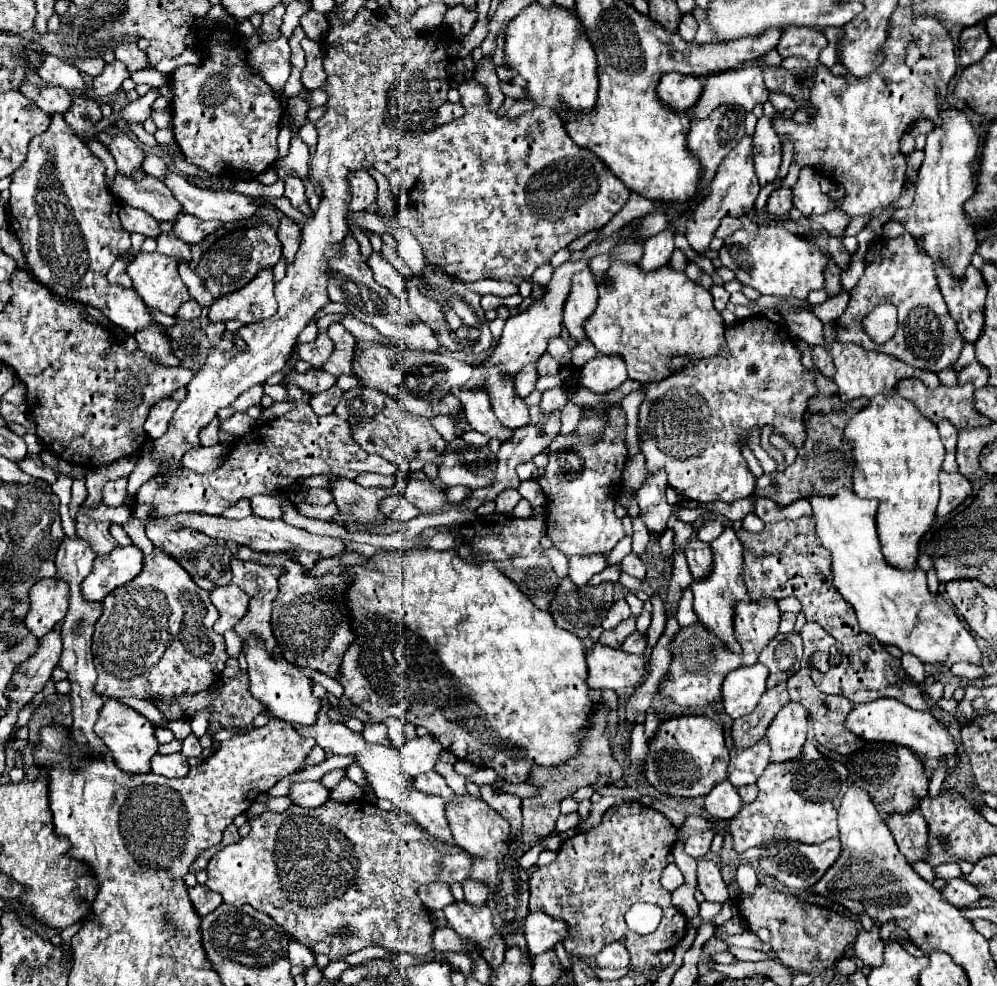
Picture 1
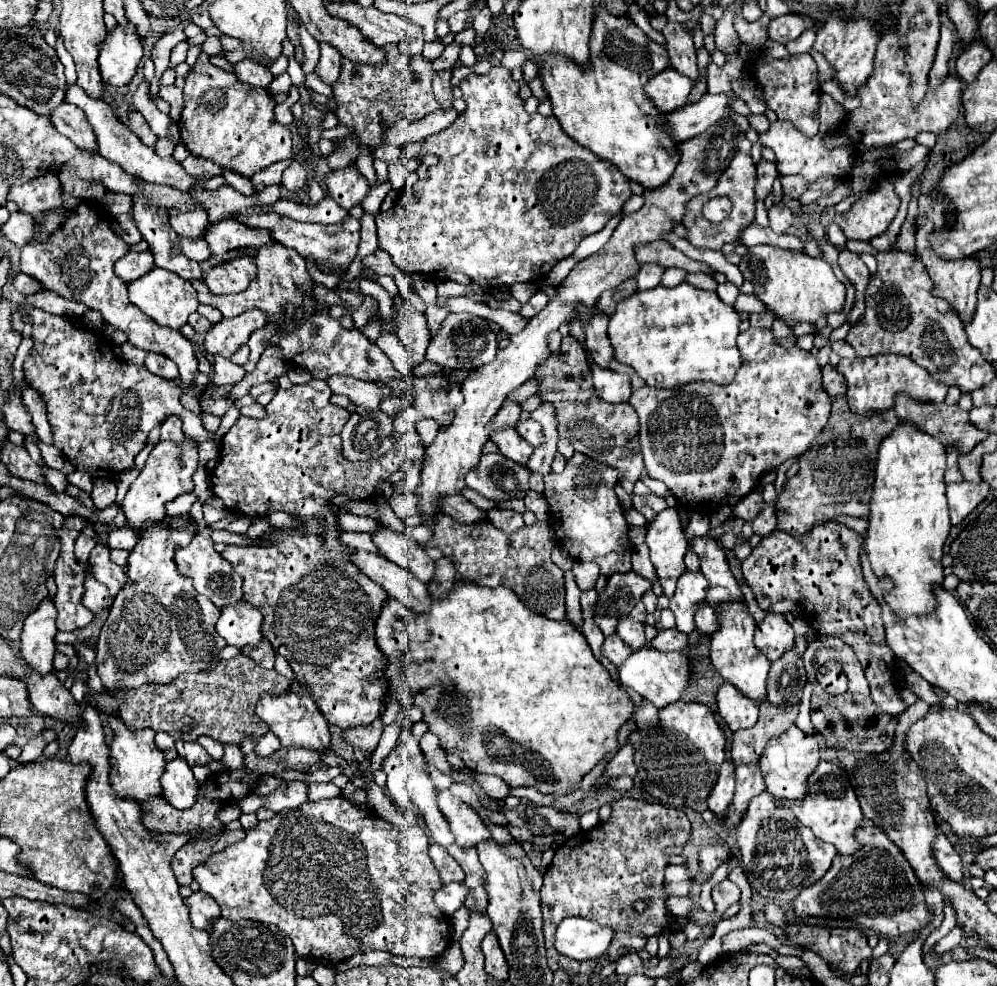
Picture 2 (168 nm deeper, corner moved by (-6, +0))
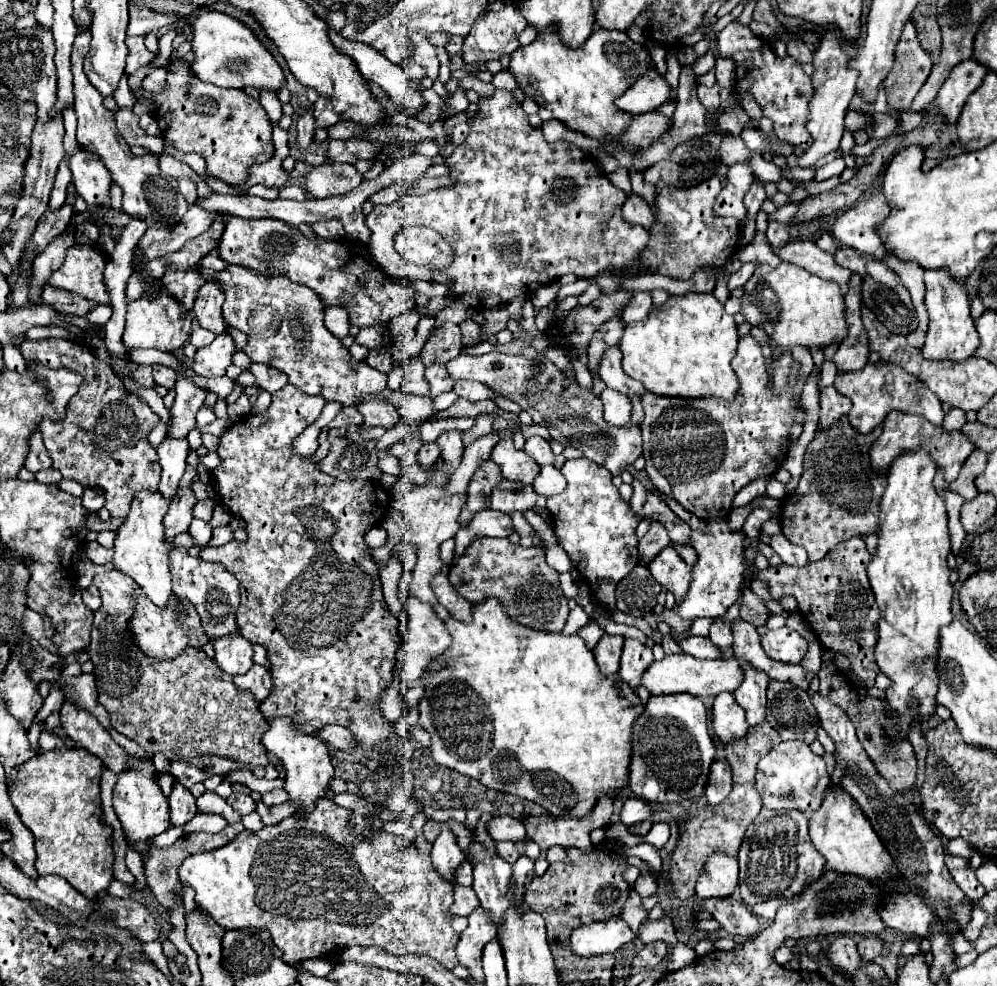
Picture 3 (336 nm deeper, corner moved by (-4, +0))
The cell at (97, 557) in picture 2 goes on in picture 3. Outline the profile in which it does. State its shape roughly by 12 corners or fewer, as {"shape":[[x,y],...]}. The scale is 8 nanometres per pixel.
{"shape":[[95,576],[89,656],[111,726],[167,760],[267,768],[267,720],[203,650],[155,662],[137,586]]}

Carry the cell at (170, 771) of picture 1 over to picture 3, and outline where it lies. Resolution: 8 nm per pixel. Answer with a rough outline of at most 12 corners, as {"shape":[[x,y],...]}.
{"shape":[[179,782],[169,796],[171,824],[197,814],[195,798]]}

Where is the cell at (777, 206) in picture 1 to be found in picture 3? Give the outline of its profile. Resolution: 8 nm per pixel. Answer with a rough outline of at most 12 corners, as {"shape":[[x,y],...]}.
{"shape":[[771,222],[767,228],[767,242],[771,248],[789,242],[787,224]]}

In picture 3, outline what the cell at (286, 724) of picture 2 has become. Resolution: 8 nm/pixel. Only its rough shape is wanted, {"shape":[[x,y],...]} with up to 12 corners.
{"shape":[[291,718],[261,738],[285,768],[285,790],[305,818],[333,778],[327,744]]}

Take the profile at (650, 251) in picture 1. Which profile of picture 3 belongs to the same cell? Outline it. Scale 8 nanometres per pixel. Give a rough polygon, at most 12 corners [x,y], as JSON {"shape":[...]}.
{"shape":[[635,292],[623,310],[627,322],[647,320],[651,292]]}

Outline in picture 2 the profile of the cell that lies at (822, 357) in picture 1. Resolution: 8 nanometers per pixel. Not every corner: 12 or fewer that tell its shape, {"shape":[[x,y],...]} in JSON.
{"shape":[[823,366],[823,388],[833,398],[845,394],[845,378],[837,368]]}

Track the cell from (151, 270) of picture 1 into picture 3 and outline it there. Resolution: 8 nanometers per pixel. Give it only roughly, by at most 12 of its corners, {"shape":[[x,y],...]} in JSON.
{"shape":[[165,290],[127,306],[123,346],[173,352],[189,312]]}

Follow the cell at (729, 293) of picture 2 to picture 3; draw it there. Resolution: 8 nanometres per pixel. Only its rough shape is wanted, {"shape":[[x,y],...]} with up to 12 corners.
{"shape":[[743,264],[729,278],[729,290],[745,286],[757,264]]}

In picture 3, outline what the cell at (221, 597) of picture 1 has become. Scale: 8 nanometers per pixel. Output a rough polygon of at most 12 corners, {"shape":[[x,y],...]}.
{"shape":[[239,632],[215,638],[215,662],[231,674],[253,666],[253,648]]}

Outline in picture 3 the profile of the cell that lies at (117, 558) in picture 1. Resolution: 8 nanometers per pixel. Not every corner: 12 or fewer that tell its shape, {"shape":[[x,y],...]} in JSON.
{"shape":[[99,542],[85,546],[85,556],[95,564],[107,564],[113,550],[99,546]]}

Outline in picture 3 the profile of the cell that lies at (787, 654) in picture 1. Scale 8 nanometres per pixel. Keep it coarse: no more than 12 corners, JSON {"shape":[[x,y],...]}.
{"shape":[[771,680],[767,722],[783,740],[817,738],[807,692]]}

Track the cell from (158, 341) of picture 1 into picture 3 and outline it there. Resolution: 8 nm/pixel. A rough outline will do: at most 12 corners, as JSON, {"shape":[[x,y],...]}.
{"shape":[[153,366],[157,386],[173,390],[177,374],[165,366]]}

